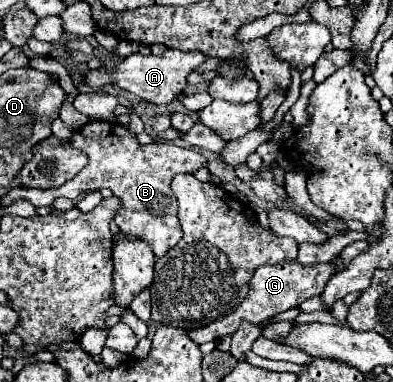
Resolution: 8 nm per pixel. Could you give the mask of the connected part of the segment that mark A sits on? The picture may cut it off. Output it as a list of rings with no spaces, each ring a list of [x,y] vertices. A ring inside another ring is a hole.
[[[167,49],[163,55],[155,57],[155,55],[147,55],[143,57],[141,53],[135,53],[135,55],[129,55],[125,57],[117,67],[115,71],[109,71],[105,67],[101,69],[95,69],[95,71],[89,71],[87,73],[87,83],[93,87],[93,89],[99,89],[101,85],[105,83],[117,83],[119,87],[135,93],[137,97],[149,101],[149,103],[157,103],[157,105],[165,105],[165,103],[171,103],[175,101],[183,91],[185,87],[189,85],[187,77],[197,71],[199,65],[203,65],[207,59],[211,59],[209,55],[201,53],[201,51],[179,51],[179,49]]]

